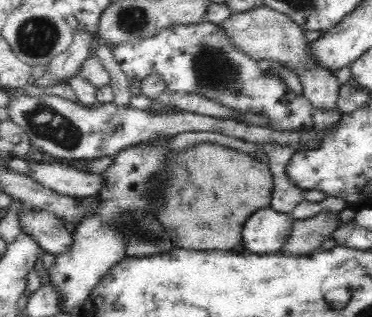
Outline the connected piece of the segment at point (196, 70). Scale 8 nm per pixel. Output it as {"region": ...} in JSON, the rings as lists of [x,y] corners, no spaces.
{"region":[[[205,19],[199,25],[187,25],[187,27],[177,25],[177,27],[167,29],[167,31],[161,31],[155,37],[147,37],[147,39],[139,39],[139,41],[119,45],[117,49],[116,47],[109,47],[112,49],[113,57],[128,78],[139,80],[155,73],[163,78],[166,89],[170,92],[196,93],[219,103],[219,105],[243,113],[249,109],[252,113],[267,115],[271,119],[270,127],[277,131],[289,131],[289,129],[301,129],[301,127],[329,127],[343,117],[340,111],[324,113],[324,111],[314,109],[303,96],[296,97],[293,95],[283,79],[269,76],[267,72],[263,72],[263,64],[255,62],[247,54],[243,54],[243,51],[236,49],[217,24],[208,23]]]}

